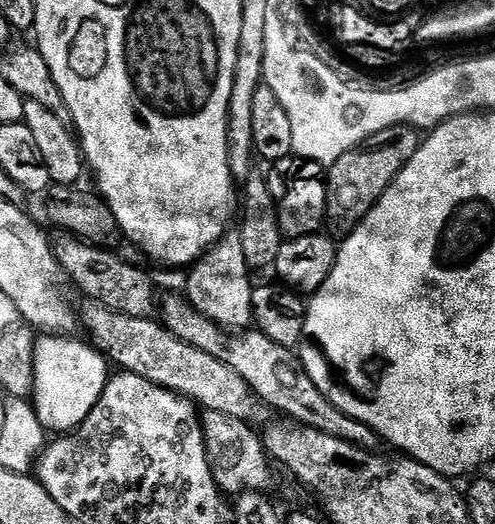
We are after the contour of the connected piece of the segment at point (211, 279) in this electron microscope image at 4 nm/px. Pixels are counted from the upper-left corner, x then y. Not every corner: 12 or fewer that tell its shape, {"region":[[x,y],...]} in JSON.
{"region":[[240,234],[192,264],[184,294],[226,329],[254,322]]}

